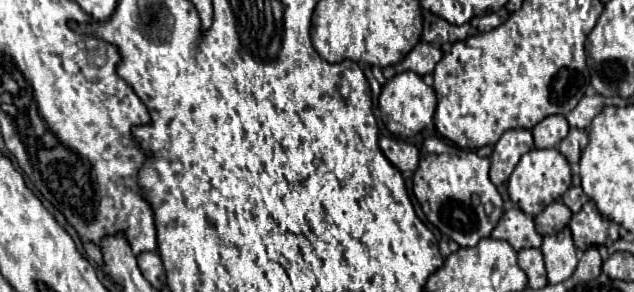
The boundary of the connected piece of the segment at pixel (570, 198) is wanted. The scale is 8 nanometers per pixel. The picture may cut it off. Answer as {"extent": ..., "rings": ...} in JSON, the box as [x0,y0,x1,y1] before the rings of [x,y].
{"extent":[562,186,588,210],"rings":[[[571,186],[568,189],[568,192],[562,196],[562,200],[566,202],[566,206],[570,208],[570,210],[580,210],[582,208],[582,204],[586,204],[588,202],[588,196],[584,194],[581,186]]]}

